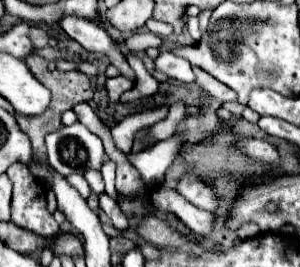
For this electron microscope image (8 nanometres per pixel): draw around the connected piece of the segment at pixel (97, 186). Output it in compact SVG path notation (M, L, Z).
M85 170L85 172L83 172L83 176L89 184L91 190L93 190L97 194L104 192L105 186L100 171Z

